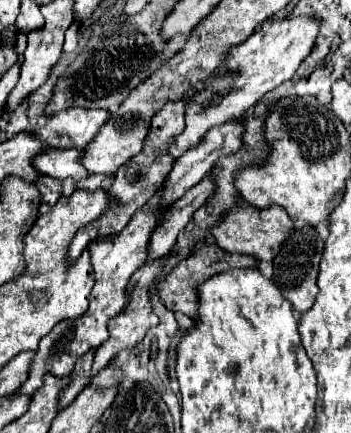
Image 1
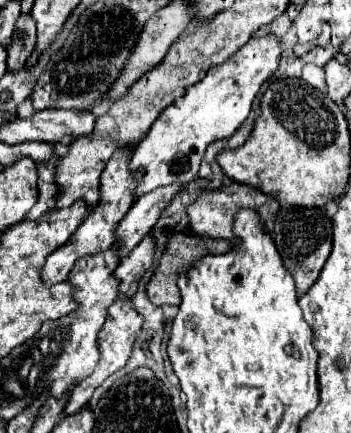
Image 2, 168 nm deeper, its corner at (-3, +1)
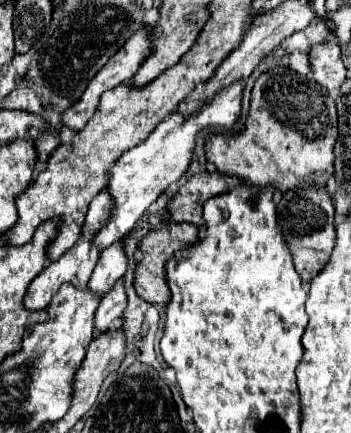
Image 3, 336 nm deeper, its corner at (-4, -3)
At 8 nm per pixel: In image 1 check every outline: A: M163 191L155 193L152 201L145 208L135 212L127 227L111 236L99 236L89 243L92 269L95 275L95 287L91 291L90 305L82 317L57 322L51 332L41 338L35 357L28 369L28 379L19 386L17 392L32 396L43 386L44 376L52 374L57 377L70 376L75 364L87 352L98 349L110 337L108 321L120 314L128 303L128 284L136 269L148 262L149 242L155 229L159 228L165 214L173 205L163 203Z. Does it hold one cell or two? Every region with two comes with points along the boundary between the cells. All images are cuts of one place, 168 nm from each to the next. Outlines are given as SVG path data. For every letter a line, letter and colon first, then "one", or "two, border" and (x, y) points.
A: one

